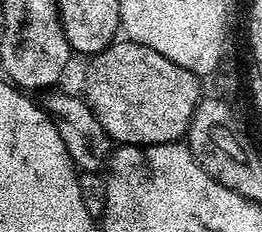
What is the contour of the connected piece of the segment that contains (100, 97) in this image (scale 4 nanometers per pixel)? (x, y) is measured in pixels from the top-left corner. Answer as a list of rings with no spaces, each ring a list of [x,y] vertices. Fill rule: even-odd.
[[[128,38],[97,53],[86,66],[83,99],[110,141],[122,144],[171,144],[186,135],[194,106],[203,92],[198,77],[163,54]]]

